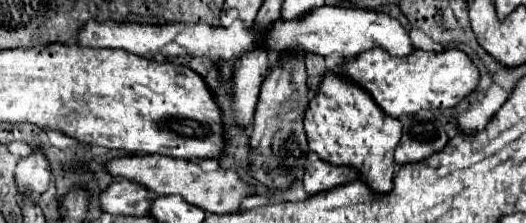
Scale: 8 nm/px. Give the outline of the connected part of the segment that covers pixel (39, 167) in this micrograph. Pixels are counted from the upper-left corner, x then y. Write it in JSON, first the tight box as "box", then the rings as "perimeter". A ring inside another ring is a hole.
{"box":[16,150,50,196],"perimeter":[[[36,150],[34,154],[22,158],[16,166],[16,186],[18,194],[30,194],[30,196],[40,196],[46,192],[50,184],[50,166],[44,154]]]}

